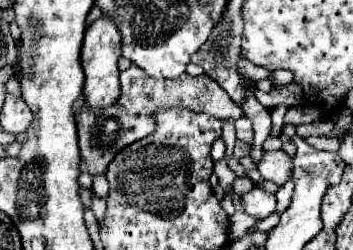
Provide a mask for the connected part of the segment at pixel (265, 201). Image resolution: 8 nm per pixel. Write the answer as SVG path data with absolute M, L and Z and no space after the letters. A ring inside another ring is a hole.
M255 186L251 192L241 194L239 200L241 200L245 212L249 216L253 216L255 220L263 220L263 218L267 218L269 214L275 212L275 196L261 190L259 186Z

